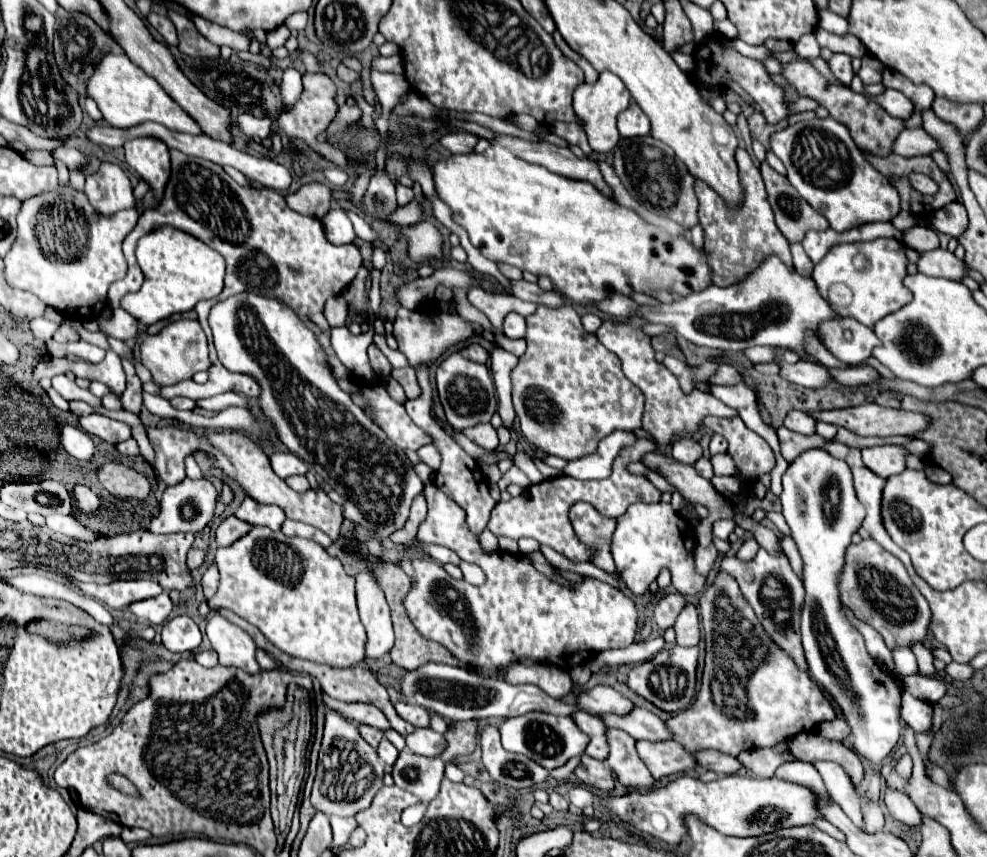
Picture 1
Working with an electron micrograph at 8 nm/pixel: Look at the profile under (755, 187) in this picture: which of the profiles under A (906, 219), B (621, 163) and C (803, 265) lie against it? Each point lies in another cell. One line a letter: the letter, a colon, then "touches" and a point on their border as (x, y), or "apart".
A: apart
B: touches (697, 200)
C: touches (790, 255)

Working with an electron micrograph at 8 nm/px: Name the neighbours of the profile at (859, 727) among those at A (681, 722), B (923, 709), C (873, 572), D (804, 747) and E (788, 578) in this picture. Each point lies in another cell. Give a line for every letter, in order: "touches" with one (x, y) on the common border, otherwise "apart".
A: touches (814, 680)
B: touches (900, 707)
C: touches (840, 576)
D: touches (855, 751)
E: touches (799, 624)

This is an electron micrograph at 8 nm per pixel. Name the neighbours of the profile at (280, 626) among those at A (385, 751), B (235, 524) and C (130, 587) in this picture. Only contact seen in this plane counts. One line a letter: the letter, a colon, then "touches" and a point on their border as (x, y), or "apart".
A: apart
B: touches (237, 539)
C: apart

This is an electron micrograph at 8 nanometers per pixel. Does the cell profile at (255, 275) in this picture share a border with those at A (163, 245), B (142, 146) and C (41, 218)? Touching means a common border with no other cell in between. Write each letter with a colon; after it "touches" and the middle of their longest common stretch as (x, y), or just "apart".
A: touches (193, 236)
B: touches (168, 178)
C: touches (124, 261)

